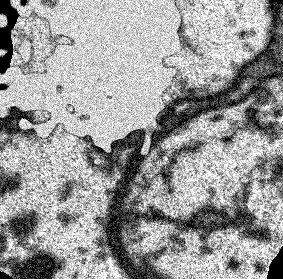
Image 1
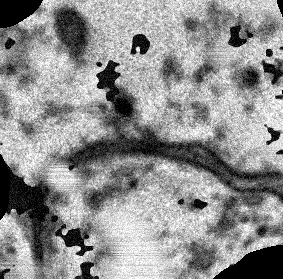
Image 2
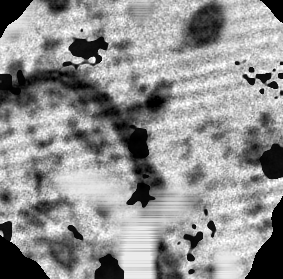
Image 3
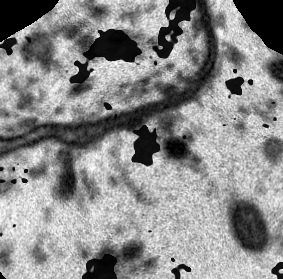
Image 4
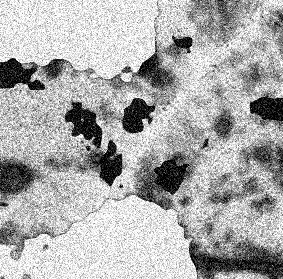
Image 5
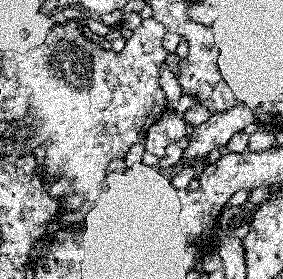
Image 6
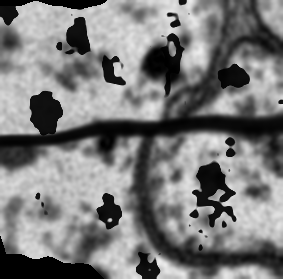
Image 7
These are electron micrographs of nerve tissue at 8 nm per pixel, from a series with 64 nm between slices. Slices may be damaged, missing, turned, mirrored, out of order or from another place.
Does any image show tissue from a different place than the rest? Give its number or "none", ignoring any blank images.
6

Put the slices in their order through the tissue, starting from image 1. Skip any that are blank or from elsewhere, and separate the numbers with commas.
1, 2, 3, 4, 5, 7

